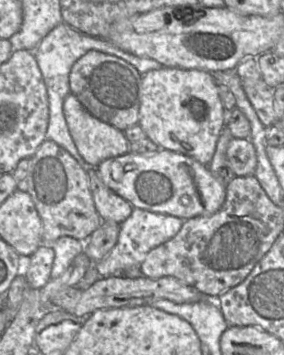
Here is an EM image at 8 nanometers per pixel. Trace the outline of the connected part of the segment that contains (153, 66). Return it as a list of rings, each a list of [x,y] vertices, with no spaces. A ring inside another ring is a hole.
[[[61,22],[54,27],[33,50],[35,60],[38,68],[42,74],[42,78],[47,90],[49,120],[46,131],[46,140],[52,140],[62,148],[64,148],[86,171],[89,168],[96,168],[89,166],[79,154],[72,138],[63,113],[63,102],[65,97],[70,93],[69,88],[69,74],[73,64],[88,51],[100,51],[106,54],[117,56],[120,59],[128,62],[134,66],[140,74],[145,74],[151,70],[157,70],[163,67],[156,60],[139,57],[131,53],[125,52],[110,41],[95,38],[82,34],[68,24]]]

